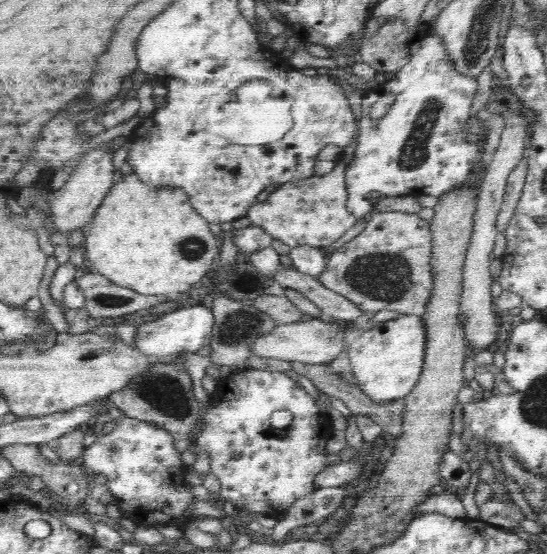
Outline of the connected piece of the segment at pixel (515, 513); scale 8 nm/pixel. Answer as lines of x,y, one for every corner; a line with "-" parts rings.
495,497
478,506
479,519
497,526
504,531
516,533
520,521
525,518
522,510
514,502
504,502

